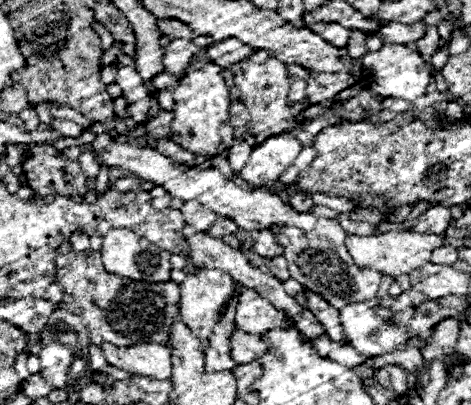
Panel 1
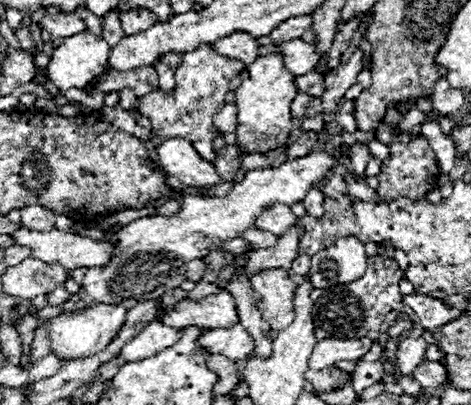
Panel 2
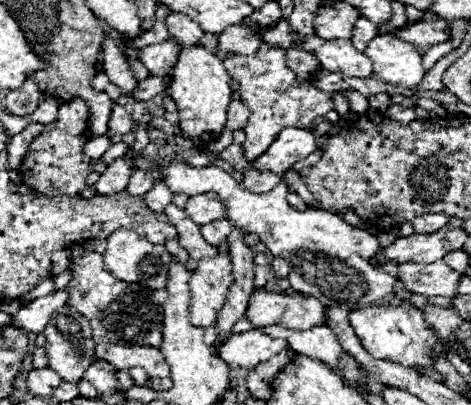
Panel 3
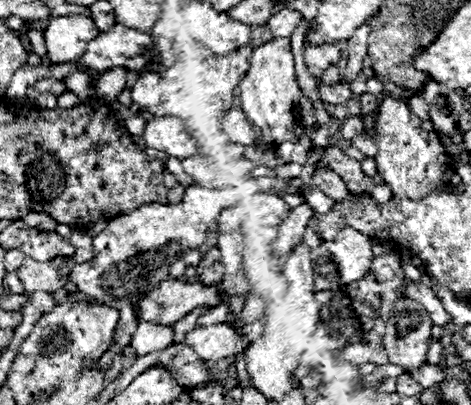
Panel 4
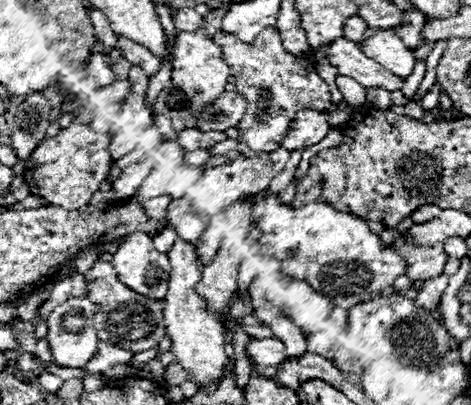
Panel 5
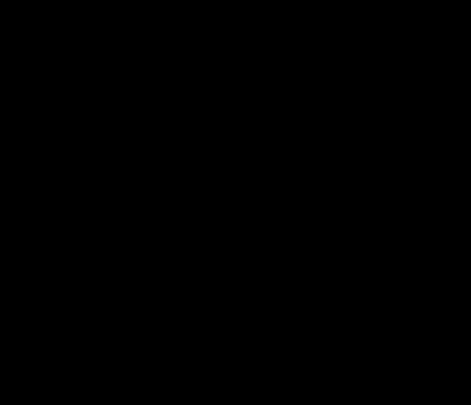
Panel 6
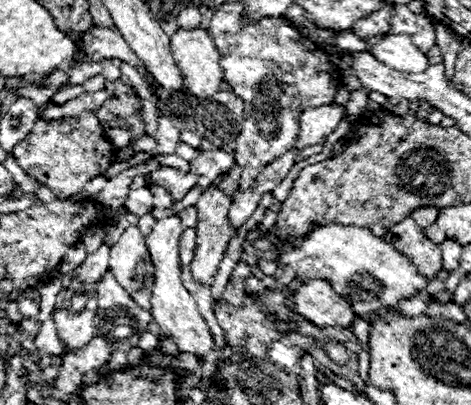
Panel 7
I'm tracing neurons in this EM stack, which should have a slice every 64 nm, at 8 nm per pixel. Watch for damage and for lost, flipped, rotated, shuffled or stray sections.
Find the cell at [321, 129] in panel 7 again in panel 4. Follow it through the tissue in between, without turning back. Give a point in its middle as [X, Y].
[166, 134]

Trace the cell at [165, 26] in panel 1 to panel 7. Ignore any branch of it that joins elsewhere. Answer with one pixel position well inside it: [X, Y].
[190, 19]

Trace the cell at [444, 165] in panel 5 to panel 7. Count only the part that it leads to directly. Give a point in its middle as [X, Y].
[392, 164]

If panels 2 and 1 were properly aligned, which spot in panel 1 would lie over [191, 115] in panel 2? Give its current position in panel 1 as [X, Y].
[272, 111]

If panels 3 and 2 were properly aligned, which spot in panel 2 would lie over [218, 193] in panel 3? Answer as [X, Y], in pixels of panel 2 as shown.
[255, 199]

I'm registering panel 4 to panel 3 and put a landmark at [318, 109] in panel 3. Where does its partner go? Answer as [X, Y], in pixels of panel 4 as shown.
[148, 101]

